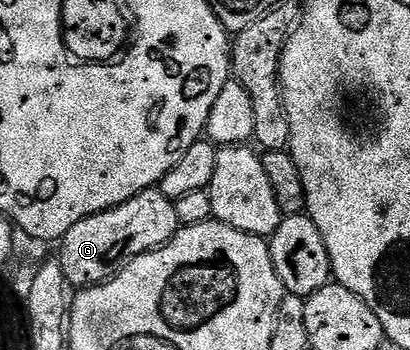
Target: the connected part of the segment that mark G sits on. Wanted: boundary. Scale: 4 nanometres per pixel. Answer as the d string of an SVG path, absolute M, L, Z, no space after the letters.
M158 187L145 189L140 195L128 199L116 207L105 209L96 215L88 215L88 219L80 219L80 223L76 223L76 227L72 227L72 231L65 233L60 242L60 248L62 248L60 260L67 286L89 287L110 280L123 265L128 264L132 259L153 249L158 249L161 245L167 245L177 235L179 228L174 203L168 200Z

